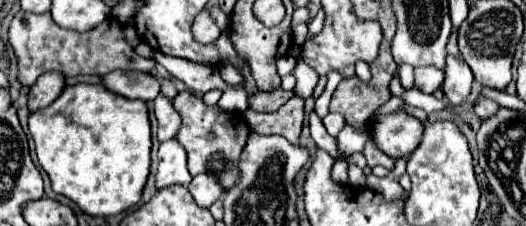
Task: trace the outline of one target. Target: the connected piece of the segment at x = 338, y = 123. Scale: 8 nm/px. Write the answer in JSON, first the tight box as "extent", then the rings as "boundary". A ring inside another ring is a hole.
{"extent":[323,113,346,138],"boundary":[[[328,113],[323,119],[326,119],[328,133],[335,138],[346,124],[345,119],[339,113]]]}

